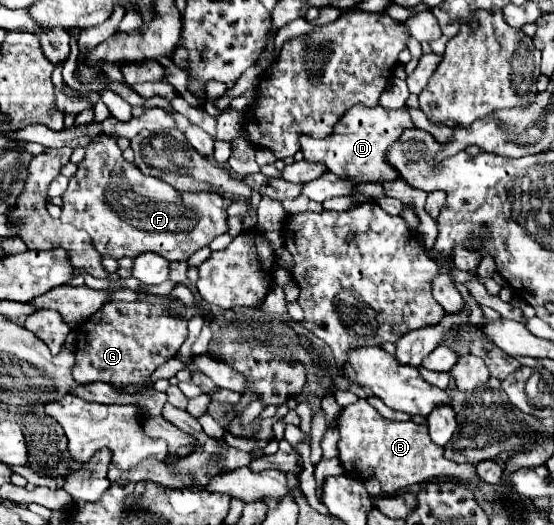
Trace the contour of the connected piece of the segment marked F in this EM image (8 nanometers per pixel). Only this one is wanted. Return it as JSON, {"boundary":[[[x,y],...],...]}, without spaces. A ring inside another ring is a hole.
{"boundary":[[[100,133],[90,145],[84,149],[84,159],[78,163],[78,171],[72,175],[68,189],[64,191],[62,199],[62,221],[78,225],[86,229],[94,241],[94,247],[100,255],[110,255],[114,259],[122,257],[136,257],[138,253],[158,253],[168,261],[186,261],[194,251],[206,247],[214,237],[228,231],[228,213],[230,199],[212,193],[212,191],[190,191],[186,193],[186,201],[182,193],[176,191],[172,185],[144,175],[134,163],[122,159],[122,151],[116,145],[116,139],[110,135]]]}

